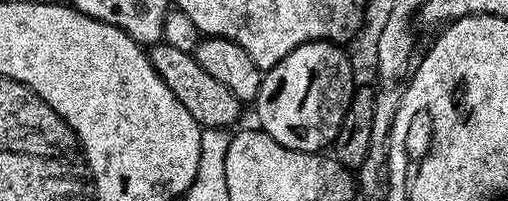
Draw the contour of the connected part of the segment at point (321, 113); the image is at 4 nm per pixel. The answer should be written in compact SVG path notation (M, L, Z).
M307 42L288 56L282 56L278 64L263 71L260 87L256 93L254 109L259 129L265 130L278 144L294 148L298 152L319 154L331 147L338 136L338 128L346 116L346 108L352 99L354 81L352 82L352 62L343 54L341 47L334 42Z

